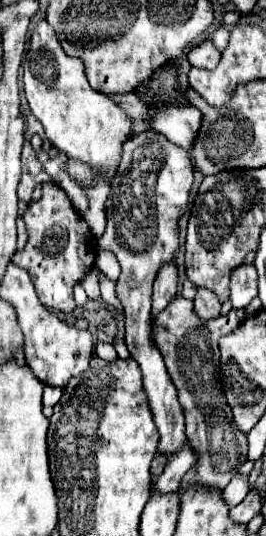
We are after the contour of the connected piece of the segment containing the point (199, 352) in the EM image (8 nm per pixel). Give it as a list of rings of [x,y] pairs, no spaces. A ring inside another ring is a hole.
[[[176,296],[166,310],[154,320],[154,342],[164,356],[168,374],[178,390],[178,400],[186,416],[186,440],[196,454],[196,464],[182,476],[178,496],[188,486],[204,486],[210,490],[224,490],[238,466],[246,462],[246,436],[234,426],[230,406],[226,404],[224,390],[220,386],[220,348],[218,340],[234,332],[246,318],[244,310],[232,308],[226,316],[202,320],[194,312],[194,302],[184,296]]]

